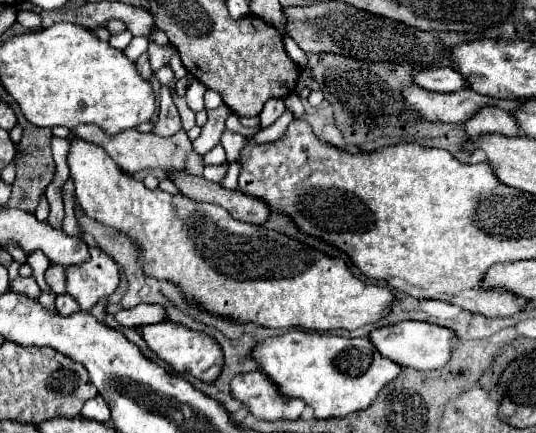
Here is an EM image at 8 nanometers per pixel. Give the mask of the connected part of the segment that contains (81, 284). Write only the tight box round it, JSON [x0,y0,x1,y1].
[65,246,119,312]

